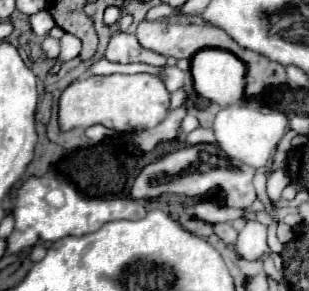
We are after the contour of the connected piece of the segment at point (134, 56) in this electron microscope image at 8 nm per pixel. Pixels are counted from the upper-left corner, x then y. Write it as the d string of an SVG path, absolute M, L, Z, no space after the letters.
M117 32L111 36L109 40L109 46L105 50L105 58L109 62L119 62L119 64L127 64L127 62L145 62L145 64L151 64L151 66L165 66L167 58L157 54L157 52L151 52L151 50L145 50L135 34L127 34L127 32Z

